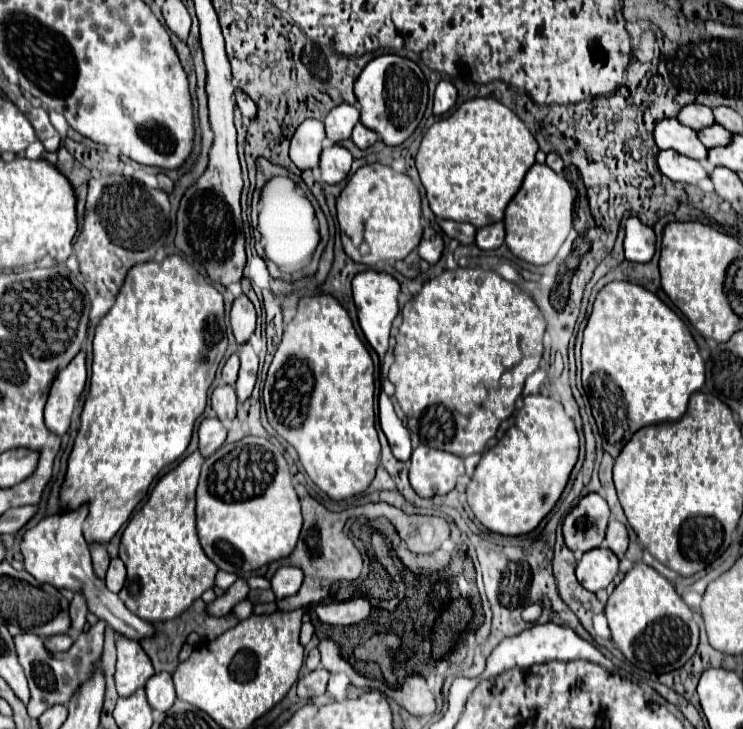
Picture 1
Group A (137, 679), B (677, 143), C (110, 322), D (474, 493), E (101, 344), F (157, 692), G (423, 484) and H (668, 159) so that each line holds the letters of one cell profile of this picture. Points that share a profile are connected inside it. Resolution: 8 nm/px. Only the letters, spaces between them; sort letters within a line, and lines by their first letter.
A
B
C E
D
F
G
H

